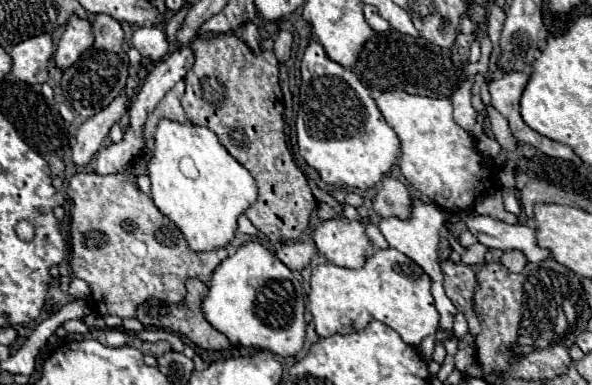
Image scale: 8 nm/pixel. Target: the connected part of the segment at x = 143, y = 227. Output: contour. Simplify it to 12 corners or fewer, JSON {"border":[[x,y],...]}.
{"border":[[77,171],[71,269],[99,315],[183,301],[191,251],[131,173]]}

